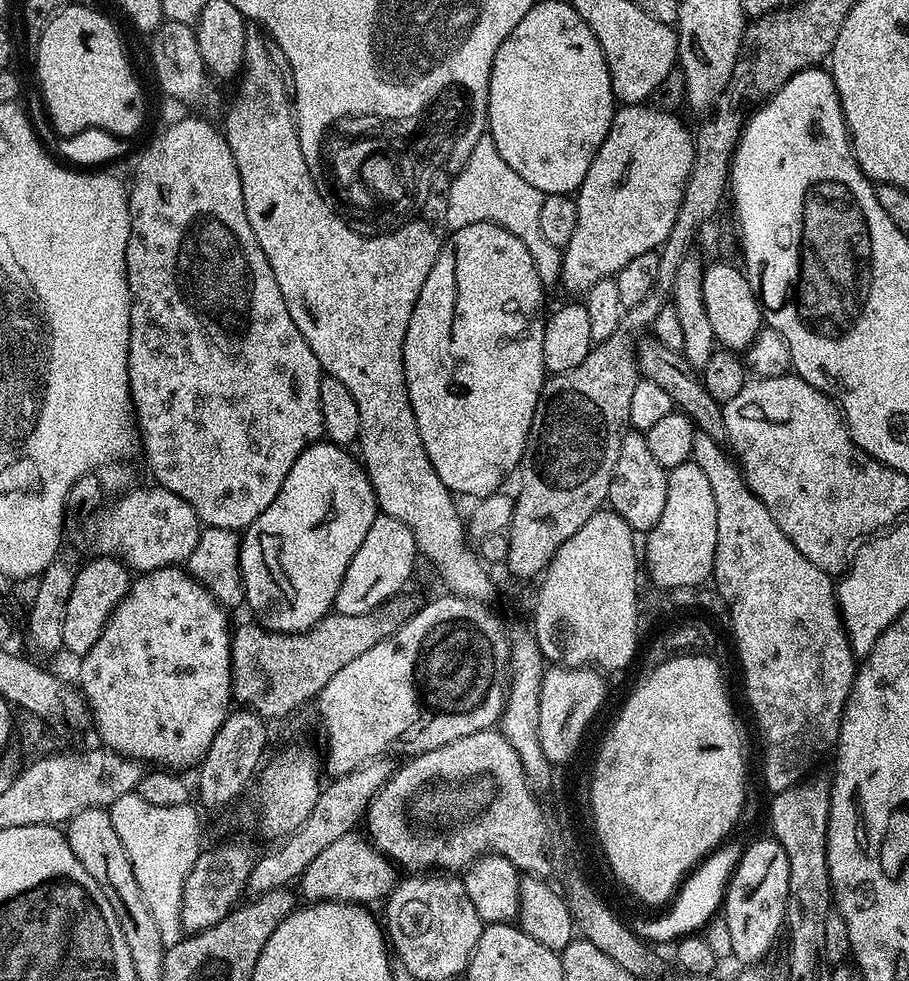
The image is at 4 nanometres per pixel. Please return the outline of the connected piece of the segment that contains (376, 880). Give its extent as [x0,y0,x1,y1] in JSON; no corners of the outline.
[298,830,398,906]

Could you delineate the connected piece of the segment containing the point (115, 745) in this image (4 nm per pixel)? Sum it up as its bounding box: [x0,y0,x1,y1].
[78,566,234,770]

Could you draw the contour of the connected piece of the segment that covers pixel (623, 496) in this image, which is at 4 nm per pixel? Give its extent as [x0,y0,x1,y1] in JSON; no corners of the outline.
[607,430,668,534]

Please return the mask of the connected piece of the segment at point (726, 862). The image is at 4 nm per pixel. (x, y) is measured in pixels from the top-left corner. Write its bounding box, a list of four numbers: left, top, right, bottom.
[632,841,743,942]

